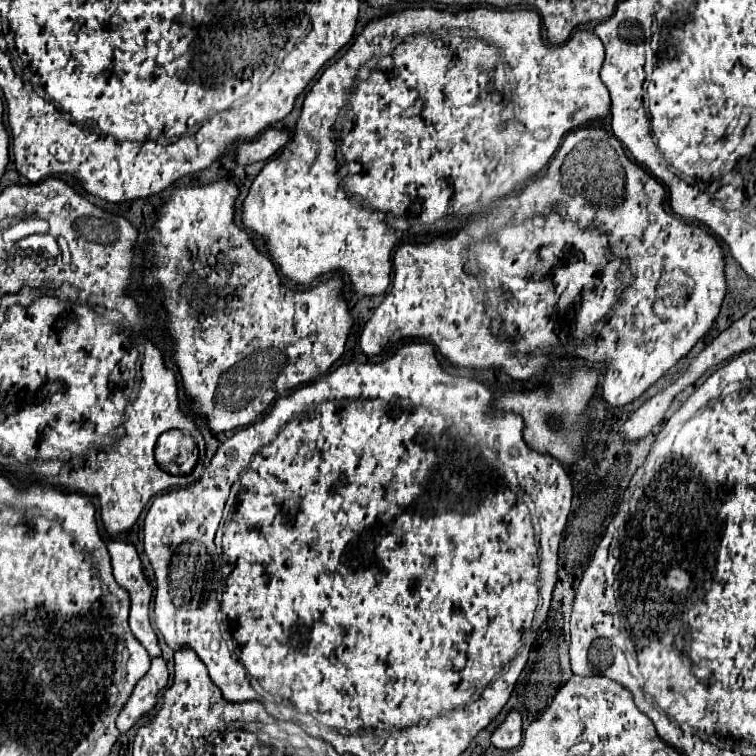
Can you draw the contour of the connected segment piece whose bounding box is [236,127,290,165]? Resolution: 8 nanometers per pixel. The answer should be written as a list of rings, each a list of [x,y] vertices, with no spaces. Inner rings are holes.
[[[270,127],[262,135],[258,135],[254,141],[242,143],[238,147],[238,159],[236,161],[240,165],[248,165],[248,163],[254,163],[254,161],[266,161],[278,149],[282,149],[288,143],[288,139],[290,139],[290,135],[286,131]]]

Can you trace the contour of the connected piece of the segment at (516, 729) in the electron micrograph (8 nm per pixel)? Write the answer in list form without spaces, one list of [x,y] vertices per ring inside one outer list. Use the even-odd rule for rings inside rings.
[[[518,709],[508,711],[502,725],[492,733],[492,743],[498,749],[512,749],[518,747],[522,741],[522,717]]]

